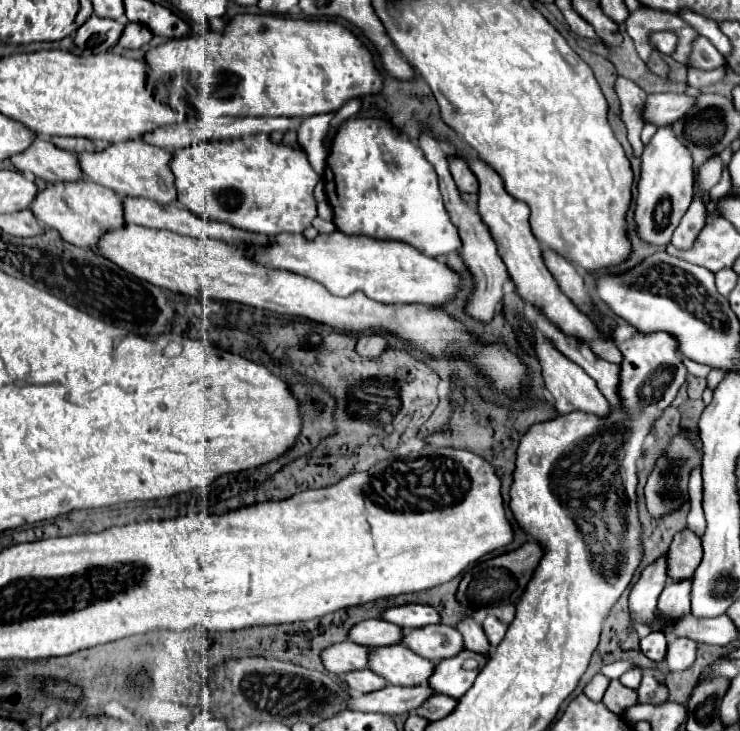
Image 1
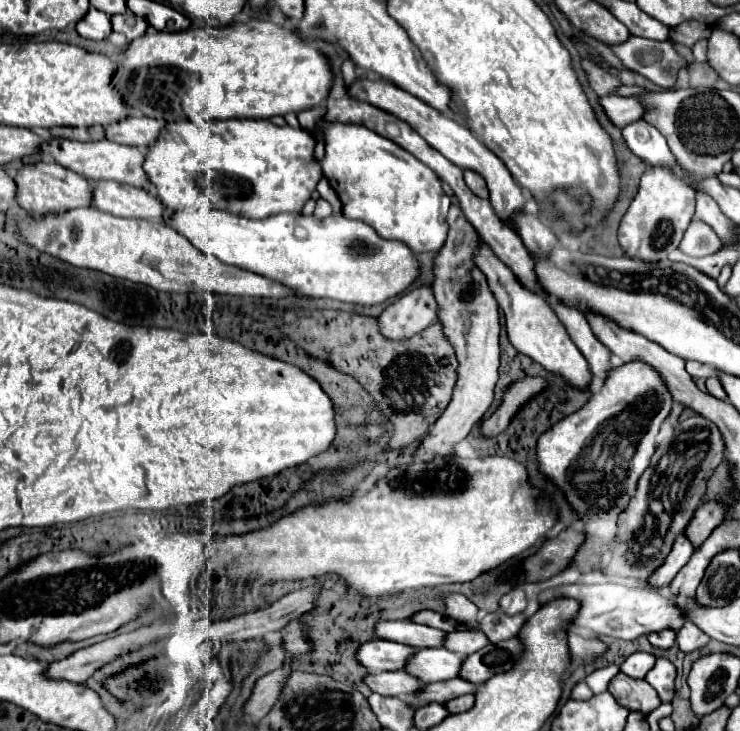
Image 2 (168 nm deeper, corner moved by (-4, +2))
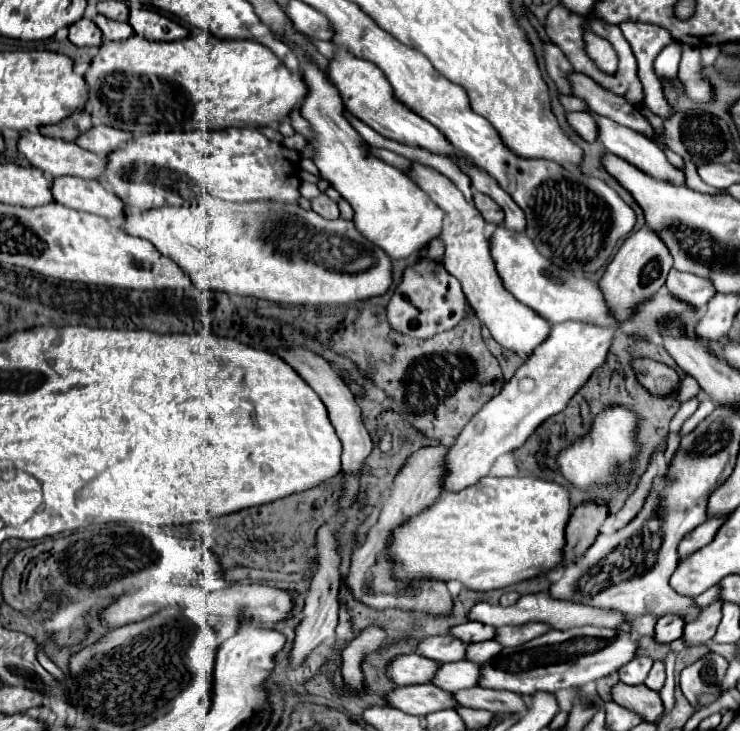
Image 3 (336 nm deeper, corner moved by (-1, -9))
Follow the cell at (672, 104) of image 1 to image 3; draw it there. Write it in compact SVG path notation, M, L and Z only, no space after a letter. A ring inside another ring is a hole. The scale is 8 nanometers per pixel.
M566 113L566 119L568 119L568 125L588 143L594 143L596 137L598 137L598 127L592 119L592 115L588 113Z

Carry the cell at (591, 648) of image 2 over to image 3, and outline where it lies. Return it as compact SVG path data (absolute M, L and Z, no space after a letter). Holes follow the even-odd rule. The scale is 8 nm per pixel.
M574 627L568 631L550 629L548 633L512 649L504 649L492 661L482 665L482 687L508 689L524 697L536 691L556 693L560 689L580 687L608 677L628 663L638 649L638 641L628 631L608 631L600 627Z

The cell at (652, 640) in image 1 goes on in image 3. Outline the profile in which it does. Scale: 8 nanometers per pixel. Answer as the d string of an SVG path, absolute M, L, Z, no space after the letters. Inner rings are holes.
M664 615L656 623L656 635L654 635L654 639L658 643L670 643L670 641L682 637L682 627L684 627L684 621L680 617L676 617L676 615Z

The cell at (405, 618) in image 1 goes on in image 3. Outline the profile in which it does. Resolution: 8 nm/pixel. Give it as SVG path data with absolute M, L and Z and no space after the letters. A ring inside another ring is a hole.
M462 623L462 625L454 627L450 633L464 643L478 643L478 641L486 641L486 639L496 637L496 629L482 625L482 623Z

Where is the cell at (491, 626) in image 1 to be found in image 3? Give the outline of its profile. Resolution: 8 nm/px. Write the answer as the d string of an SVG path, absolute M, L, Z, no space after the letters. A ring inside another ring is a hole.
M526 623L518 627L500 627L496 633L496 641L500 641L504 647L516 647L532 641L534 637L540 637L550 627L546 623Z

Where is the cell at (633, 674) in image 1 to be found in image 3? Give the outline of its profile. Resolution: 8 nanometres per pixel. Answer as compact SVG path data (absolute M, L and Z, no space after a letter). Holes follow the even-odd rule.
M636 655L632 661L628 661L628 663L618 671L618 673L620 673L620 681L624 681L626 685L640 685L640 683L644 683L650 667L652 667L652 659L650 659L650 657Z

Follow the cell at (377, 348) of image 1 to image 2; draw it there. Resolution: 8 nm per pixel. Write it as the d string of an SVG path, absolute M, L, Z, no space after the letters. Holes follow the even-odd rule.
M415 288L387 306L379 316L379 332L387 340L407 340L425 330L437 318L437 304L431 288Z

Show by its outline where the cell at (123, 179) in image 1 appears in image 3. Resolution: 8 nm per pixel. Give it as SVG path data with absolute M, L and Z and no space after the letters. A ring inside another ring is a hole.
M26 131L20 135L18 139L18 153L22 153L32 167L44 171L44 175L48 177L58 177L58 175L76 175L82 179L100 179L102 171L106 167L106 159L92 153L92 151L84 151L82 147L78 147L76 143L68 143L64 139L52 139L46 135L40 135L38 131Z

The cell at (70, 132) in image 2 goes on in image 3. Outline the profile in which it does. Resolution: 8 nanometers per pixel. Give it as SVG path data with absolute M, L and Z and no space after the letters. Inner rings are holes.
M80 109L76 113L72 113L68 119L64 119L64 123L54 123L50 127L40 127L40 133L42 135L48 135L48 137L58 137L58 139L66 139L66 141L74 141L78 135L80 135L80 127L76 125L76 117L90 117L88 115L88 109Z

